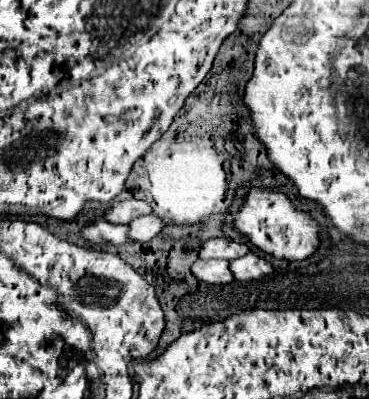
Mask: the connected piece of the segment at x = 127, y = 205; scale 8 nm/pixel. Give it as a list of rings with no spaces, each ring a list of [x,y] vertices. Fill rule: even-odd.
[[[124,200],[114,204],[112,208],[108,208],[104,212],[104,220],[112,222],[112,224],[128,224],[130,220],[138,218],[138,216],[146,216],[150,214],[150,206],[142,200]]]

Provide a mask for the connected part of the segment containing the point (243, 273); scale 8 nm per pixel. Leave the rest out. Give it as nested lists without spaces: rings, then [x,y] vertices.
[[[248,252],[246,256],[240,256],[230,262],[230,272],[236,280],[258,280],[260,276],[272,272],[272,266],[264,258]]]

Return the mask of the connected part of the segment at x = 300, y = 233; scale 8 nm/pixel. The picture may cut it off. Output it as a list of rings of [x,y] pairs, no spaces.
[[[250,188],[242,208],[234,216],[232,226],[246,236],[256,248],[262,252],[274,256],[274,258],[286,258],[286,260],[306,260],[310,258],[320,244],[320,226],[318,222],[308,214],[298,210],[292,200],[276,190],[268,188]]]

